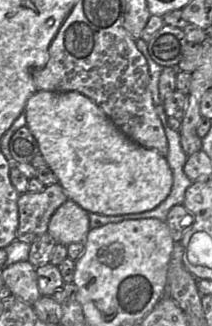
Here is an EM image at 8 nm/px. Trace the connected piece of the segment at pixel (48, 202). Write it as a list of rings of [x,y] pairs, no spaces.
[[[60,184],[45,186],[41,192],[20,194],[17,204],[19,224],[16,240],[29,245],[48,231],[51,216],[68,197]]]

